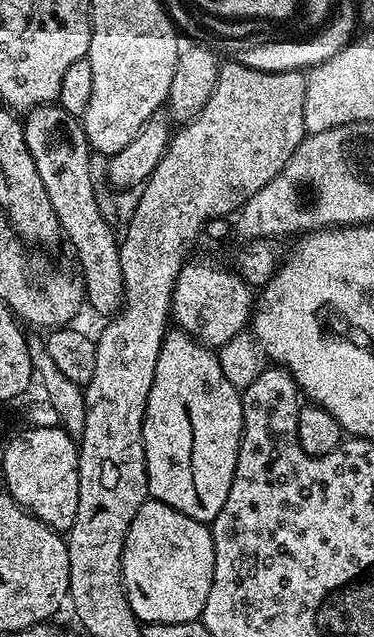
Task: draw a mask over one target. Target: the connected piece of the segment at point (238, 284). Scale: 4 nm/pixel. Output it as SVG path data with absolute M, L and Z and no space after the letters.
M189 261L182 267L172 295L172 320L176 326L199 342L218 349L240 335L250 322L255 295L250 284L234 270L219 269L201 261Z

